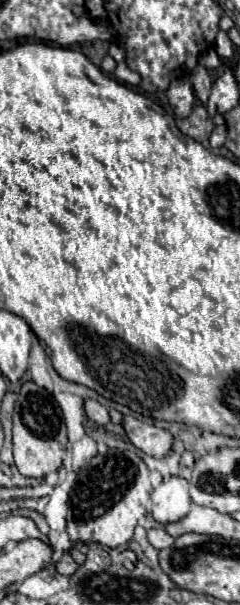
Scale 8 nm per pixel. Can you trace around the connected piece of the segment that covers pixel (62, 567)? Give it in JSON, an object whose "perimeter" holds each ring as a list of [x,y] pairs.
{"perimeter":[[[63,554],[63,558],[57,562],[57,572],[63,576],[73,576],[75,570],[77,570],[77,564],[71,558],[71,554]]]}

